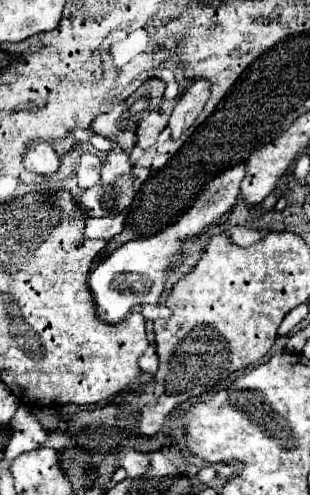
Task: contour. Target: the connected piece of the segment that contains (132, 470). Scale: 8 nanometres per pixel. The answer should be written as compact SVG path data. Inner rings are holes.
M124 450L118 454L118 464L120 468L126 470L130 478L144 476L150 468L150 454L138 454L136 450Z

